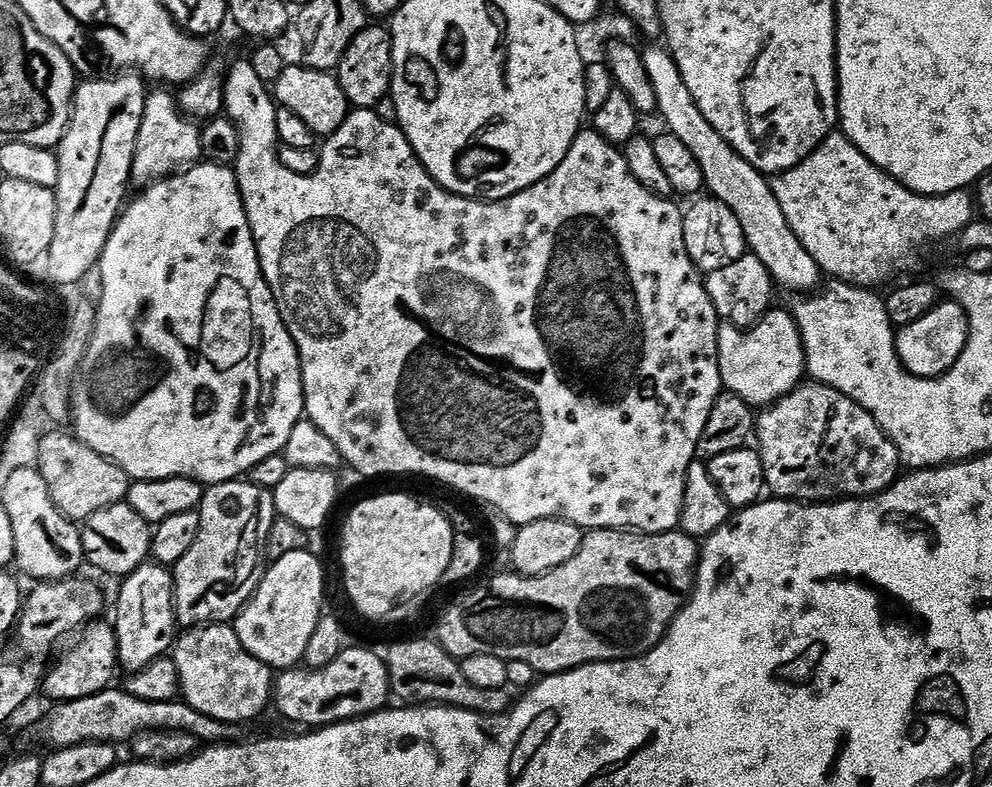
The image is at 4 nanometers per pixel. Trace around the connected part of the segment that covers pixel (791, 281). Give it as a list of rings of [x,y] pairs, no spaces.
[[[723,142],[704,144],[698,148],[696,157],[702,166],[702,174],[707,191],[717,200],[721,200],[738,218],[748,243],[747,251],[756,256],[766,266],[773,281],[784,288],[793,288],[796,292],[808,292],[822,279],[818,262],[798,242],[798,234],[790,230],[790,222],[786,222],[786,214],[782,214],[782,206],[778,206],[778,198],[774,198],[769,177],[759,172],[746,158],[742,158],[731,146]]]

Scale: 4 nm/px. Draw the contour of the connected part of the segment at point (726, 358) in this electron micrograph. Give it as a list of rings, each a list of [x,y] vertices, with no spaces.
[[[779,306],[773,307],[765,313],[750,328],[743,329],[727,322],[721,323],[718,334],[718,358],[725,389],[738,394],[738,398],[742,398],[756,410],[763,410],[769,404],[775,404],[777,400],[790,394],[795,388],[799,388],[806,376],[804,343],[797,317],[793,313],[791,316],[790,313],[783,312]]]

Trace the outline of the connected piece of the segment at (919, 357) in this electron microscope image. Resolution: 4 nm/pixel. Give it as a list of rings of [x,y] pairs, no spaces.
[[[941,299],[918,322],[910,322],[910,326],[899,329],[896,333],[896,353],[904,369],[912,376],[921,376],[934,380],[944,376],[954,362],[966,350],[968,341],[968,315],[966,310],[955,299]]]

